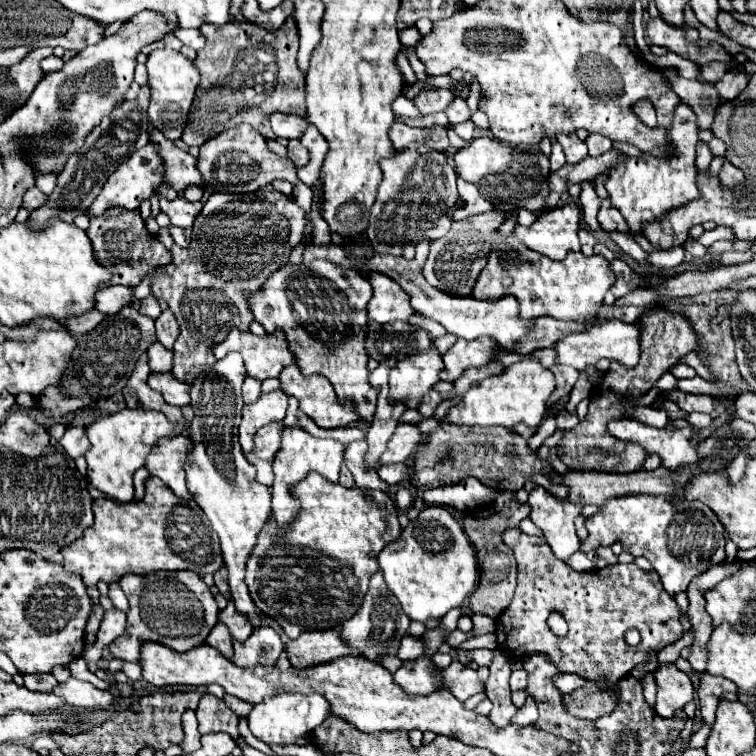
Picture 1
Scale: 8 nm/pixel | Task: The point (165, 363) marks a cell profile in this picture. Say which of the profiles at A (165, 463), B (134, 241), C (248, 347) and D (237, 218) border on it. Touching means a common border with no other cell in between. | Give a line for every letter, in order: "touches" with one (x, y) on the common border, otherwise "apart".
A: apart
B: apart
C: apart
D: touches (173, 360)

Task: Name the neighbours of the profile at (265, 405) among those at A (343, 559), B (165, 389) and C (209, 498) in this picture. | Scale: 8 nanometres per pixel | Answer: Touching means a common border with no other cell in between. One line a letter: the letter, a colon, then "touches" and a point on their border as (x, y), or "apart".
A: apart
B: apart
C: touches (238, 430)

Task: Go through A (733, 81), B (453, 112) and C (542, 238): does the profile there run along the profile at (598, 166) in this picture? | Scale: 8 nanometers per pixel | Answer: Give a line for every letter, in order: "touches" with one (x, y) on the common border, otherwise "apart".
A: apart
B: apart
C: touches (553, 207)

